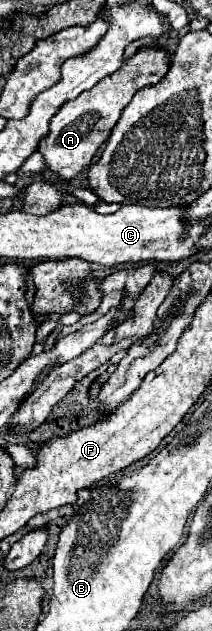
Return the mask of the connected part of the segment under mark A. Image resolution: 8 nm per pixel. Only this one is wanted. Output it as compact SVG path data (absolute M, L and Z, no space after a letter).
M140 47L136 55L124 59L122 67L98 81L90 91L80 93L76 99L66 101L50 121L50 131L40 141L38 153L44 157L46 167L62 179L76 177L82 169L92 163L92 157L100 145L110 137L122 109L130 103L132 95L146 85L154 85L168 71L168 55L156 47Z

